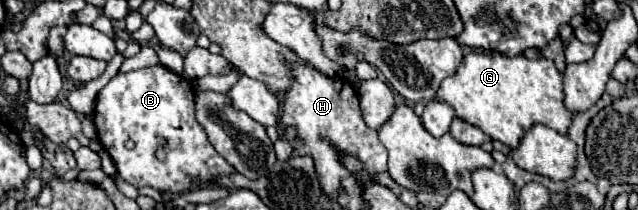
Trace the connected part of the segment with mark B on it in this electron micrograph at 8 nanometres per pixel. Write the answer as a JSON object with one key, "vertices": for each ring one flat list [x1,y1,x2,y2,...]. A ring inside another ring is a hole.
{"vertices":[[161,64,127,74,119,72,111,78,97,94,93,116,97,136,115,162,117,178,135,188,151,186,161,194,181,194,193,186,213,186,219,176,235,174,197,124,193,98,191,82],[127,140,135,142,133,150,125,148],[157,148,165,150,165,160,157,158]]}

